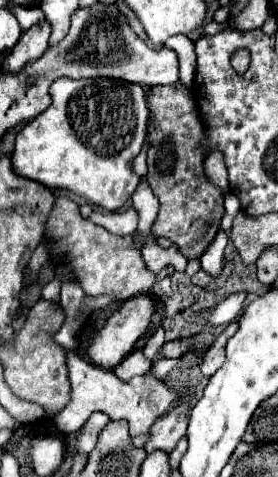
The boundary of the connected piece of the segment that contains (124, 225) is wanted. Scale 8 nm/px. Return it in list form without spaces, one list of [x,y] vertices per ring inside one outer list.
[[[129,208],[125,212],[115,212],[115,214],[101,214],[101,212],[93,212],[89,216],[89,220],[93,220],[97,226],[103,226],[105,230],[109,230],[111,234],[117,236],[131,236],[137,230],[137,210]]]

